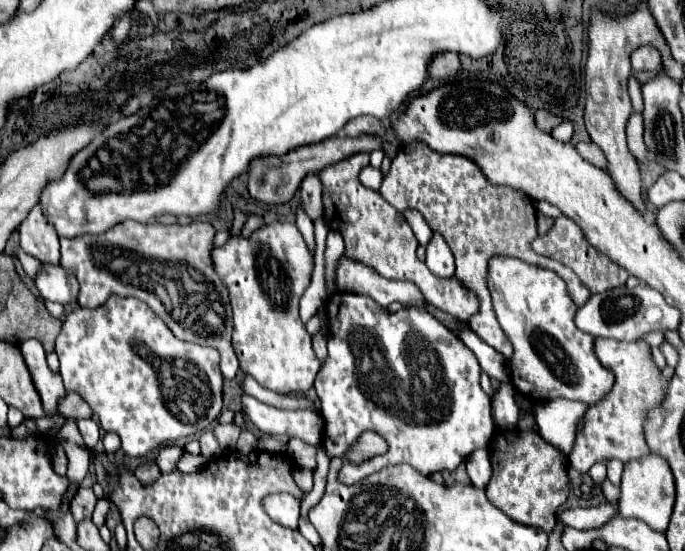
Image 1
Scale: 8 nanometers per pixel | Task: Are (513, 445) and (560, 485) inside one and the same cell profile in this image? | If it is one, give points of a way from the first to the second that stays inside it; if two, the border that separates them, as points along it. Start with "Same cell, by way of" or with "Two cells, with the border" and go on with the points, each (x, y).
Same cell, by way of (532, 451), (547, 457), (557, 459)

